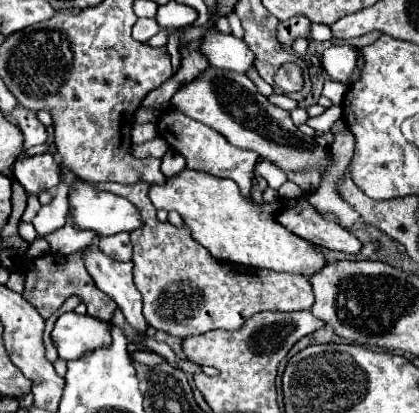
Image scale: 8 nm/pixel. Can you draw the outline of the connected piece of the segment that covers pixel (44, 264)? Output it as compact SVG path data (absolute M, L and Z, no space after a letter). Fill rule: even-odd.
M48 252L48 254L38 256L30 262L30 270L26 272L22 298L26 302L30 302L40 312L40 316L44 320L50 318L70 294L78 294L84 300L84 304L88 308L88 316L98 318L102 322L112 322L112 316L114 316L118 304L108 294L98 290L98 286L94 286L94 280L88 274L86 264L84 264L84 252L74 252L74 254L68 254L68 256Z

